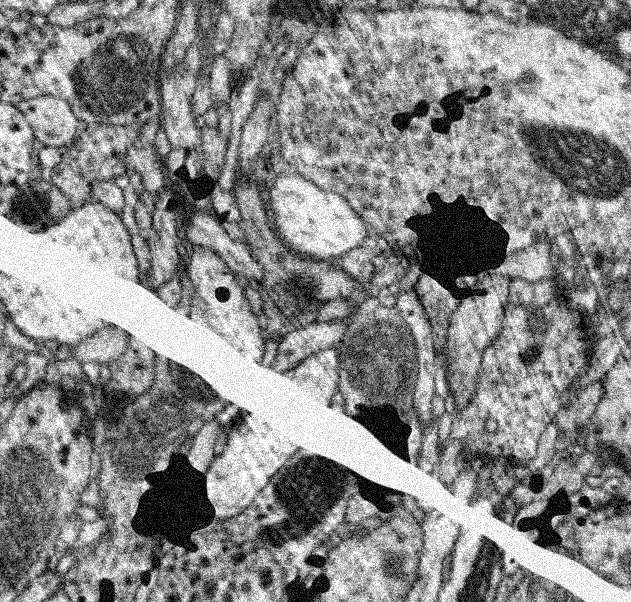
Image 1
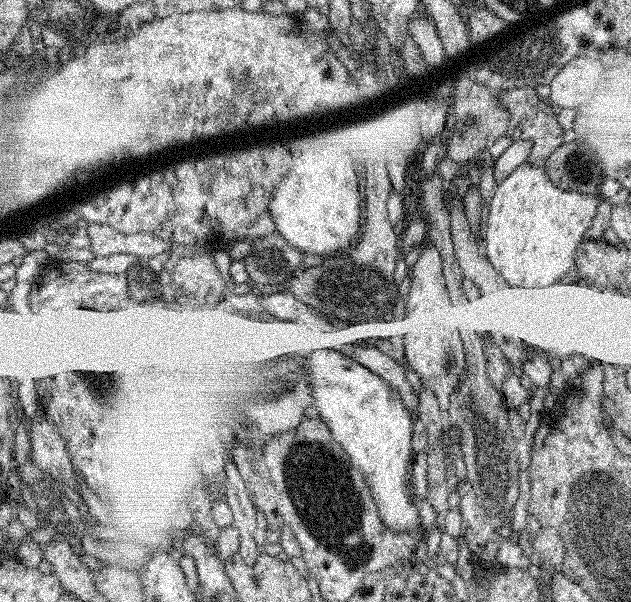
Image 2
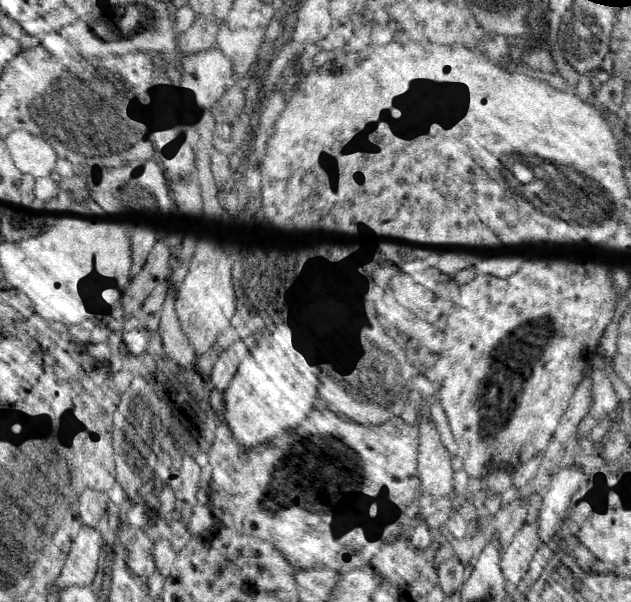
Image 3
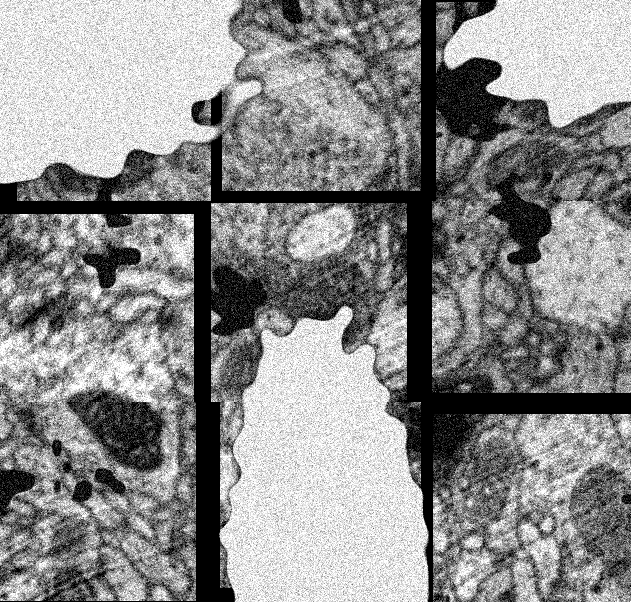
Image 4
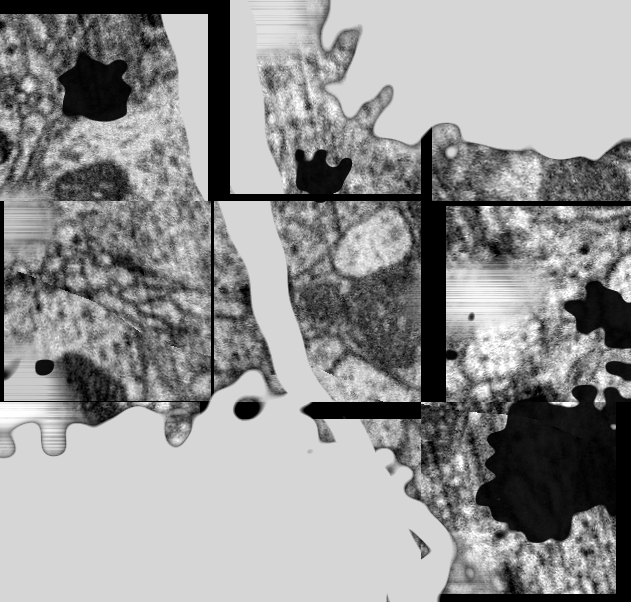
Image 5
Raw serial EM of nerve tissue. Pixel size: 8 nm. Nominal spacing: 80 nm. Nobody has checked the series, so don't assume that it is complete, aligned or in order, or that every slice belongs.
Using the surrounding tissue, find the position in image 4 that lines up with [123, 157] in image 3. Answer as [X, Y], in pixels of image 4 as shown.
[530, 125]

